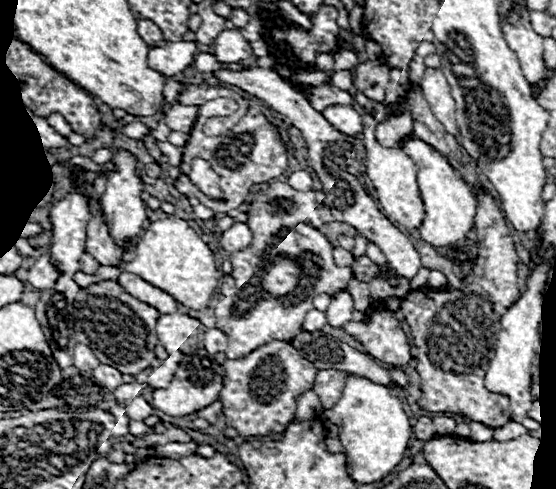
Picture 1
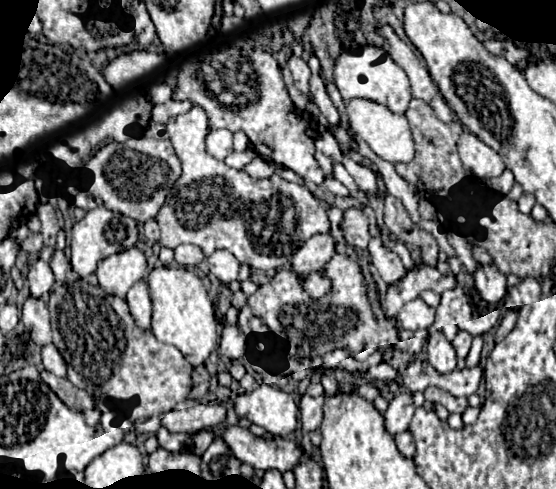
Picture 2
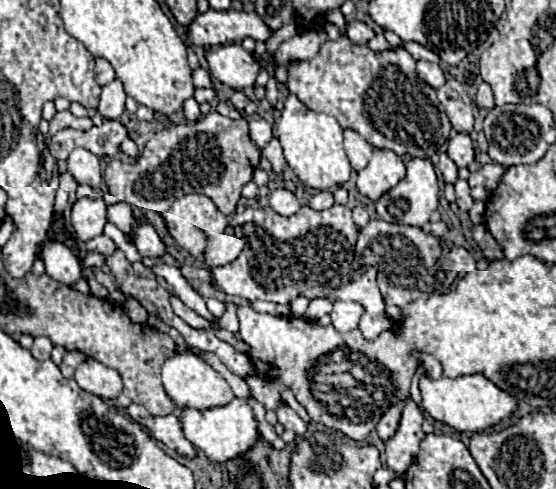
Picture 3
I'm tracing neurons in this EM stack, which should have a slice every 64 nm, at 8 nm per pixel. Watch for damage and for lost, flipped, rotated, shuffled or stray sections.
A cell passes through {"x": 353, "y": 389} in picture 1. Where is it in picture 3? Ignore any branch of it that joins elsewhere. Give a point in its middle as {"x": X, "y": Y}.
{"x": 467, "y": 404}

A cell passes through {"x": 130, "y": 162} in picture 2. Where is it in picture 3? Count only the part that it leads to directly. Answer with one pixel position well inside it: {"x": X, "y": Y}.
{"x": 389, "y": 258}

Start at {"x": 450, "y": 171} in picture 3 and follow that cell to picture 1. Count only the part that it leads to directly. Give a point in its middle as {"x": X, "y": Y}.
{"x": 137, "y": 409}

